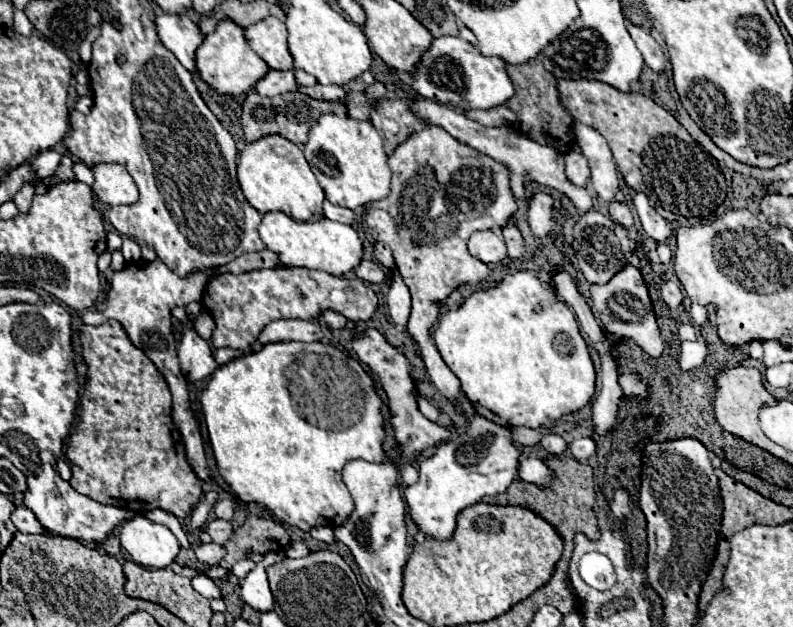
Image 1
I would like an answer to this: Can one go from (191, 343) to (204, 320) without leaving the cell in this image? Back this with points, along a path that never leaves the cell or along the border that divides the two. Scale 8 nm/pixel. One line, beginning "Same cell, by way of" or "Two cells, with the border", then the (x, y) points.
Two cells, with the border (192, 319), (194, 330), (196, 330), (196, 332), (204, 340), (210, 342)

